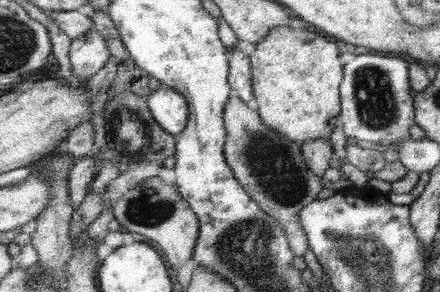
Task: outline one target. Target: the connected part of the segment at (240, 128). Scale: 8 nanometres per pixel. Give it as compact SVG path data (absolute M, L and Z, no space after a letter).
M238 96L226 103L225 125L229 133L225 142L226 161L234 170L236 179L262 210L286 227L295 257L305 257L309 238L299 214L317 200L320 190L324 190L324 179L309 169L300 143L290 141L266 125L258 110L248 108Z

